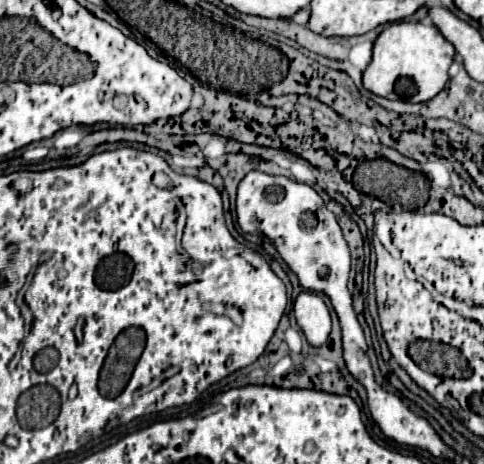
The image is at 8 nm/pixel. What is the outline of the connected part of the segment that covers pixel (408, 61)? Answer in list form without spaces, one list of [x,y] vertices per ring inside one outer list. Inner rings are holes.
[[[394,22],[386,26],[374,42],[372,62],[364,70],[364,88],[388,100],[426,102],[434,98],[448,82],[448,68],[454,60],[454,46],[440,30],[424,22]]]

